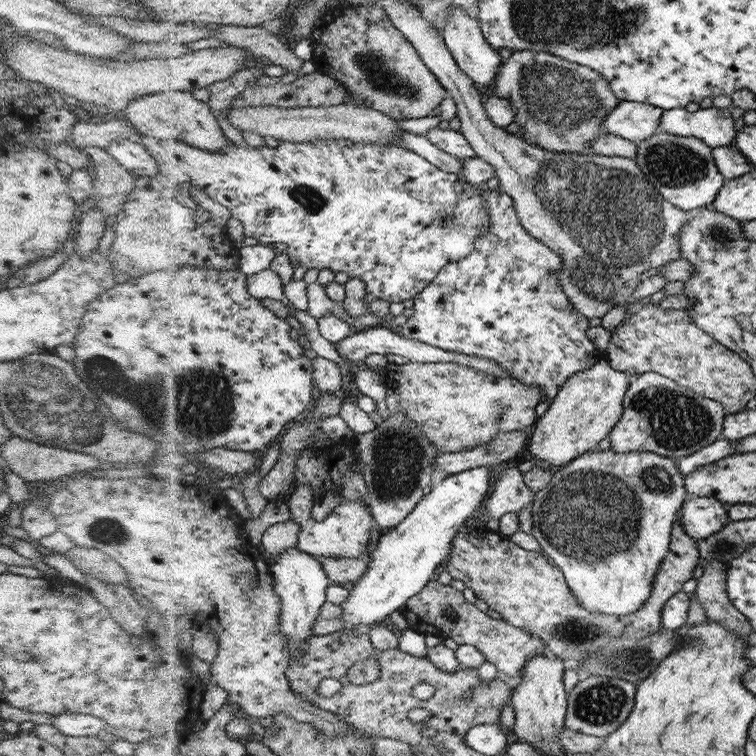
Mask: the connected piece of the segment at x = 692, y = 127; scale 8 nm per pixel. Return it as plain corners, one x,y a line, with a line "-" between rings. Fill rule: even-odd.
730,107
700,108
695,112
671,108
662,113
659,130
676,136
693,136
712,149
731,146
737,133

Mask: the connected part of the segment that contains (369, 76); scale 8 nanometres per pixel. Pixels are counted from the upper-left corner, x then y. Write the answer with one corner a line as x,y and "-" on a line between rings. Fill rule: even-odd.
380,4
344,5
334,8
320,20
311,39
315,48
311,68
338,79
355,98
365,101
367,106
375,107
396,120
429,116
448,95
447,90
421,59
420,53
416,52
417,48
414,48
414,44
394,24
389,12

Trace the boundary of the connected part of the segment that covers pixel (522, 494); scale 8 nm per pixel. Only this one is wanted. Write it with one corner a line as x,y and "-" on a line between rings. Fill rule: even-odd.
503,465
499,472
498,481
494,481
494,496
487,494
485,499
485,512
484,517
488,517
486,522
487,530
496,531
499,526
499,518
508,512
520,512
523,508
531,509
533,500
535,499
535,492
528,488
524,482
522,474
517,467

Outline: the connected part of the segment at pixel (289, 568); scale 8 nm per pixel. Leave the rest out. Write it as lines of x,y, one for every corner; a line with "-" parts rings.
299,547
291,548
276,557
277,561
272,564
272,568
277,593
283,598
281,628
291,642
289,648
293,652
293,658
298,660
310,648
310,640
315,634
314,629
320,619
320,612
328,602
328,588
332,580
322,560

